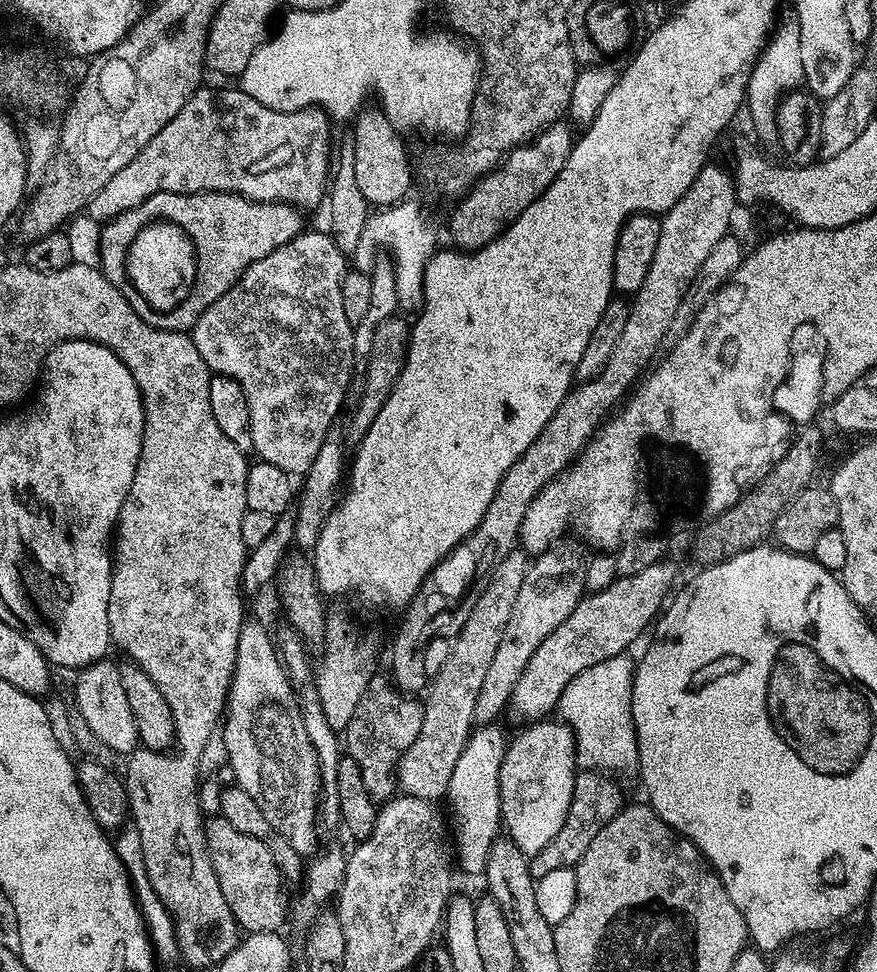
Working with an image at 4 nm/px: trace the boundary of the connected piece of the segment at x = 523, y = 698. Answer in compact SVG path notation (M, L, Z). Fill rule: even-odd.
M630 574L621 575L606 590L587 593L574 606L574 614L534 650L534 658L526 662L526 670L522 670L522 678L512 691L511 711L525 716L525 721L535 722L551 717L557 711L562 690L570 686L570 682L582 670L590 670L590 666L598 666L598 662L606 662L606 658L625 655L628 647L644 632L644 627L657 619L661 607L656 600L648 600L648 596L636 596L636 588L632 588Z

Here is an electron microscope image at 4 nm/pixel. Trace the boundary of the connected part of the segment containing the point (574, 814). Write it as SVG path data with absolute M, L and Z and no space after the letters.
M577 771L570 810L566 822L562 822L562 830L554 834L554 842L550 842L546 850L542 850L528 861L533 880L540 880L546 874L554 874L554 870L575 869L582 854L586 854L586 846L594 842L594 834L598 834L598 830L602 830L602 826L606 826L606 822L610 822L610 818L614 818L624 807L626 797L620 793L619 786L612 780L615 779L598 772Z

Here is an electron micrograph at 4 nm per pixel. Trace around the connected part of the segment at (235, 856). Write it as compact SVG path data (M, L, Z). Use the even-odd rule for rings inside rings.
M219 814L209 815L205 819L204 837L210 866L214 866L226 906L230 906L241 929L245 933L283 929L284 919L288 916L288 896L284 893L286 881L280 875L270 850L258 842L258 838L250 838L250 834L230 826L230 822L226 822L226 818Z

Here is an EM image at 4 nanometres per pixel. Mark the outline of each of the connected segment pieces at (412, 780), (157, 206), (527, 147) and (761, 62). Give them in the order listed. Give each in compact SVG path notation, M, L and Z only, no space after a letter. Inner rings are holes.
M513 550L496 561L496 567L455 633L452 653L445 658L440 673L431 677L422 700L422 728L410 750L400 756L400 763L396 765L396 783L403 795L433 802L447 797L450 774L454 774L454 766L458 766L458 758L474 731L472 718L478 690L482 690L486 669L498 650L498 642L502 642L502 630L506 630L506 622L510 622L510 610L514 610L514 598L518 598L518 590L522 590L522 578L528 572L529 563L529 557L520 550Z
M159 192L100 229L98 267L114 286L130 286L130 274L122 266L122 254L136 230L148 222L148 216L168 218L164 226L172 226L172 232L184 232L191 251L192 248L196 251L196 276L188 278L188 288L180 300L166 306L174 312L168 318L148 318L150 326L175 332L188 332L210 305L240 281L240 275L251 264L266 258L266 254L278 250L278 246L290 242L306 228L305 213L278 200L247 200L233 192Z
M564 122L551 124L526 144L519 144L514 151L508 153L491 172L481 176L467 192L460 204L452 212L448 220L448 232L457 249L465 253L477 252L491 240L496 240L513 224L539 196L547 190L550 182L558 178L558 170L566 166L566 158L570 158L570 150L574 143L574 135Z
M788 15L779 21L755 66L751 70L748 85L745 88L745 107L755 132L766 142L777 135L776 112L783 95L795 91L804 81L801 52L801 26L795 15Z

